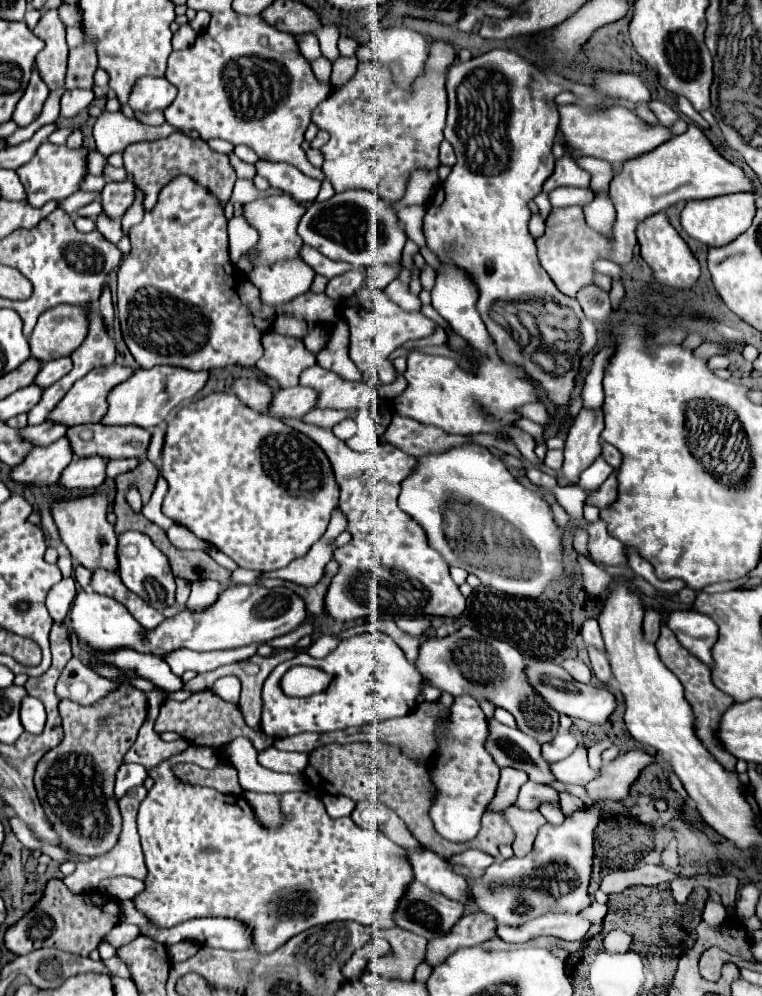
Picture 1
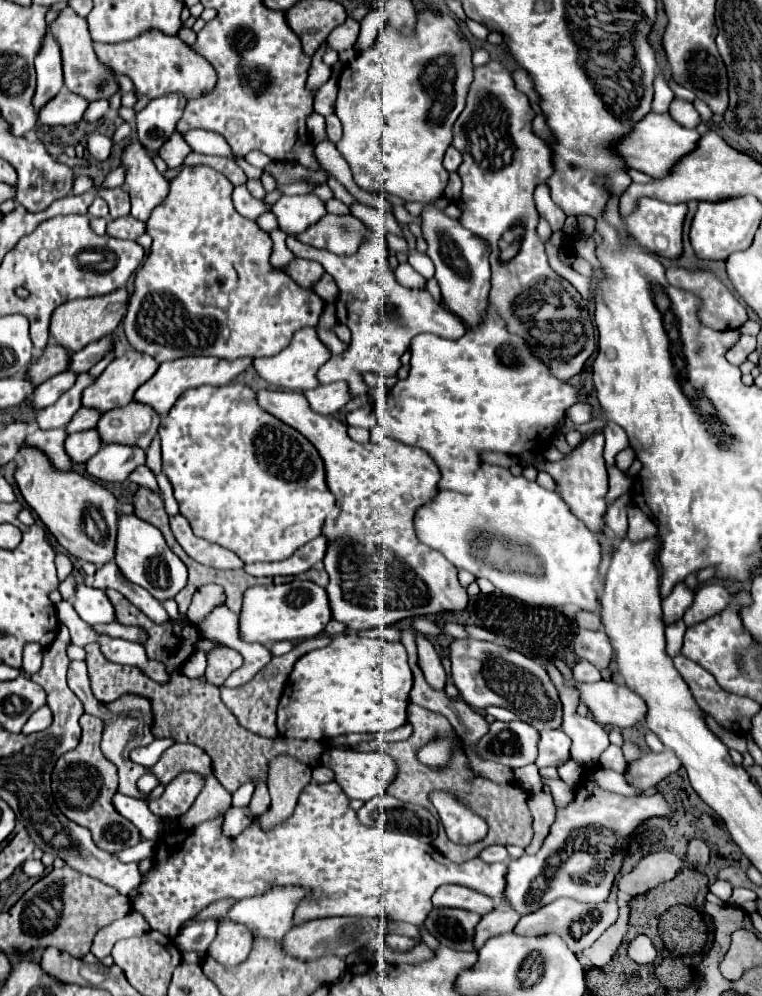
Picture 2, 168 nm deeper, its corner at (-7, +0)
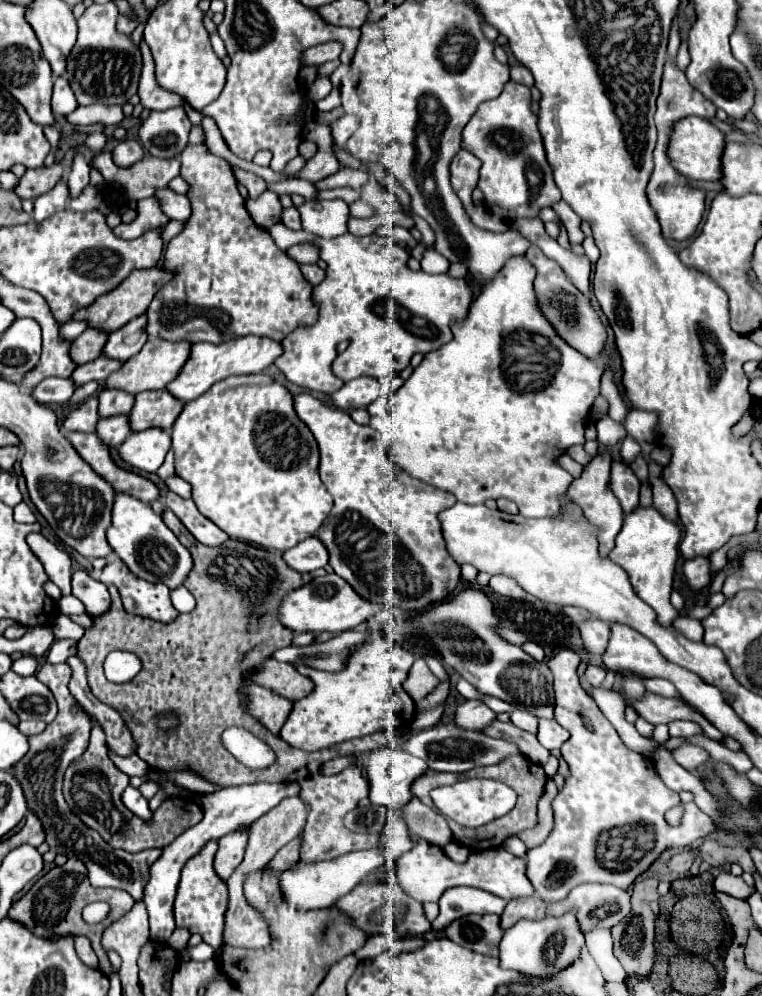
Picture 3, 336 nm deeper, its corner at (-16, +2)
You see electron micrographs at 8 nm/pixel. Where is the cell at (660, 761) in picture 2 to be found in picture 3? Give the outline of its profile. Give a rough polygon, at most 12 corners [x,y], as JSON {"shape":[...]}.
{"shape":[[682,745],[674,761],[692,771],[710,761],[702,747]]}

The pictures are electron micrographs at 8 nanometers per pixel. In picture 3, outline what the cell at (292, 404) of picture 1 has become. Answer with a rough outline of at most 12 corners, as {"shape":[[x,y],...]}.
{"shape":[[358,377],[332,393],[336,407],[352,411],[378,399],[380,381]]}

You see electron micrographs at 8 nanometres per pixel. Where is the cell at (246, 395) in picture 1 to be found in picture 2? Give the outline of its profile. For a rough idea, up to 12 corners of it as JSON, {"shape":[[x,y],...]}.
{"shape":[[299,391],[261,409],[321,453],[331,619],[349,631],[463,611],[419,543],[437,493],[419,447],[361,445]]}

